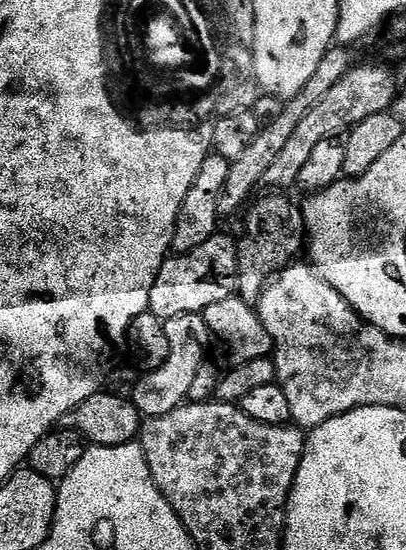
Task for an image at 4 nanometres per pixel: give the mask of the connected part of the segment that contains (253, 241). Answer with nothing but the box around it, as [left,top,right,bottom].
[237,192,304,304]

